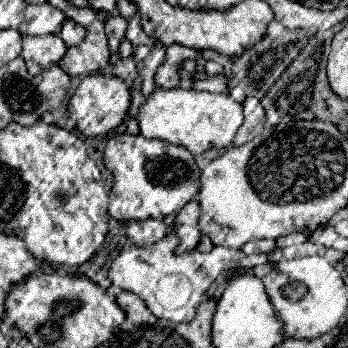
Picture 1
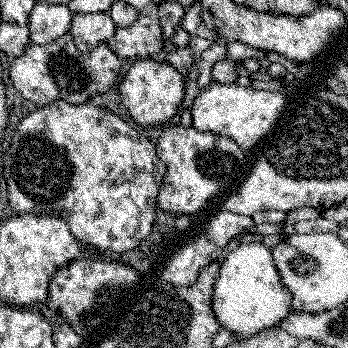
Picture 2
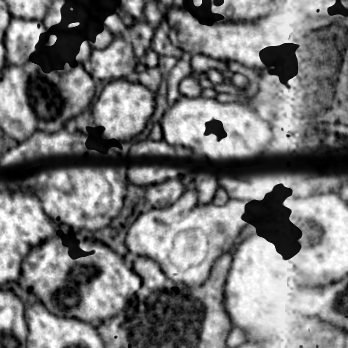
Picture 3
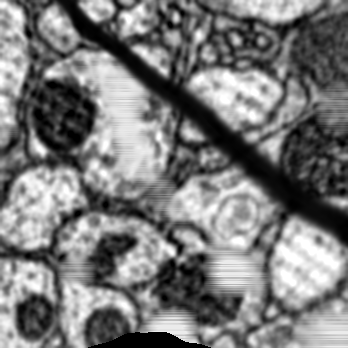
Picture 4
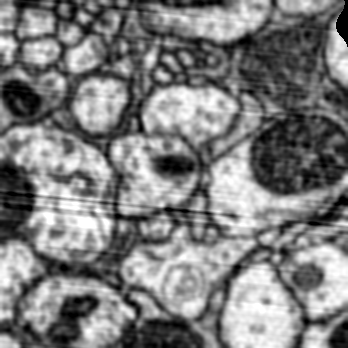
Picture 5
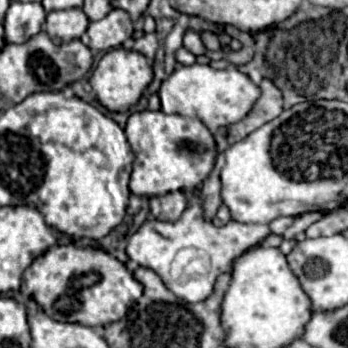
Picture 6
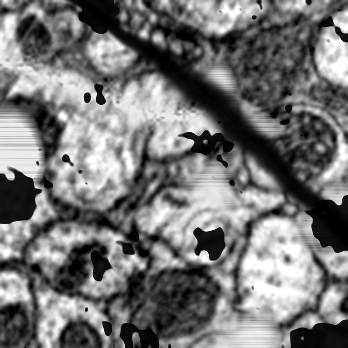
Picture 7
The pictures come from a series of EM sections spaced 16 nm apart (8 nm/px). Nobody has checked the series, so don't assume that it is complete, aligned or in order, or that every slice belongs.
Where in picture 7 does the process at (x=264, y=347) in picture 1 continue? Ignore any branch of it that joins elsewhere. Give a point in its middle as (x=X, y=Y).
(x=278, y=277)

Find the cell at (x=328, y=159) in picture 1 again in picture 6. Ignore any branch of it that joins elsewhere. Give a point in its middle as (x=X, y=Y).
(x=313, y=157)

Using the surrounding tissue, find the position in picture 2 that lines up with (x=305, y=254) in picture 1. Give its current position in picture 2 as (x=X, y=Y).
(x=317, y=230)

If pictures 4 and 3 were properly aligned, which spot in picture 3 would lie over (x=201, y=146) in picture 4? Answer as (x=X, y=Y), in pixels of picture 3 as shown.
(x=150, y=186)

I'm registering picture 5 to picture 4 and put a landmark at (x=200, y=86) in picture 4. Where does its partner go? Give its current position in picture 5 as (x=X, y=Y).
(x=161, y=104)

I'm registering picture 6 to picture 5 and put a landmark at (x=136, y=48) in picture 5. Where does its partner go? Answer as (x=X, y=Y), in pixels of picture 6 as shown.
(x=161, y=27)

